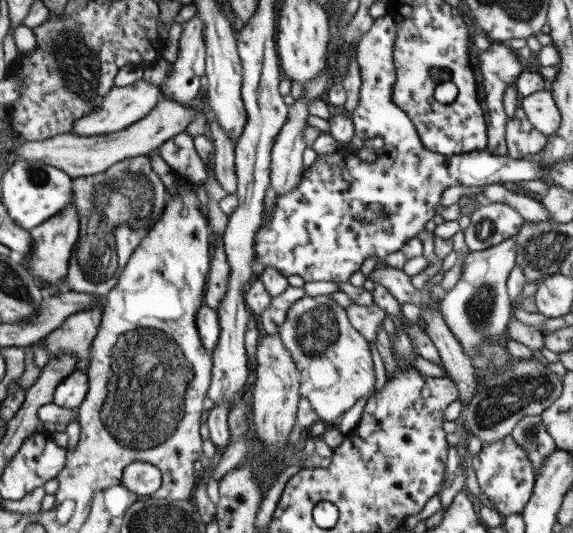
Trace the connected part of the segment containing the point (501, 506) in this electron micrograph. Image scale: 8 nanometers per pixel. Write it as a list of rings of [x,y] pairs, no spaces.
[[[507,434],[497,441],[482,443],[479,453],[469,454],[469,459],[484,501],[504,516],[519,514],[531,495],[535,481],[532,463],[524,447]]]

